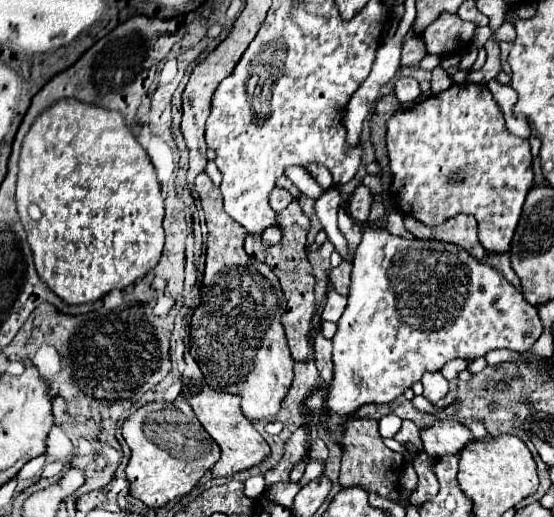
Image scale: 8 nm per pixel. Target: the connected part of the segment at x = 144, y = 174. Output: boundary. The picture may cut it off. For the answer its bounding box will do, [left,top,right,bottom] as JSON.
[17,99,165,305]

